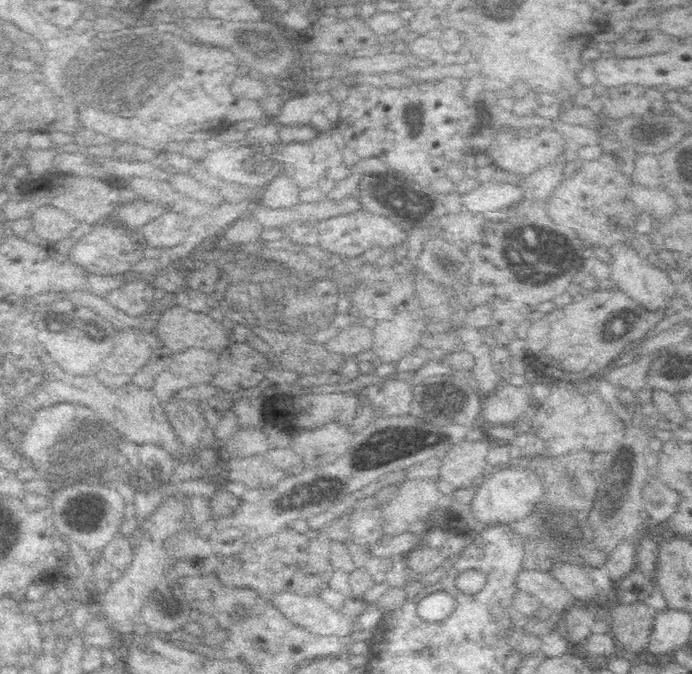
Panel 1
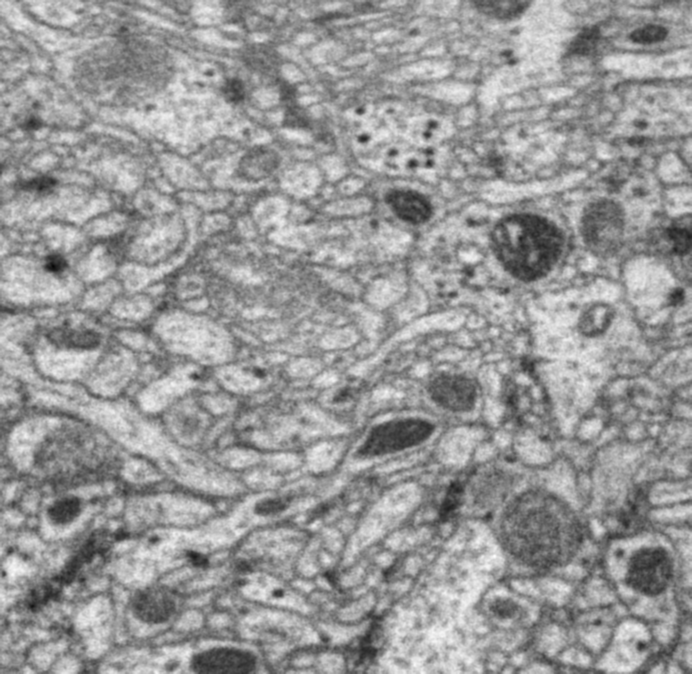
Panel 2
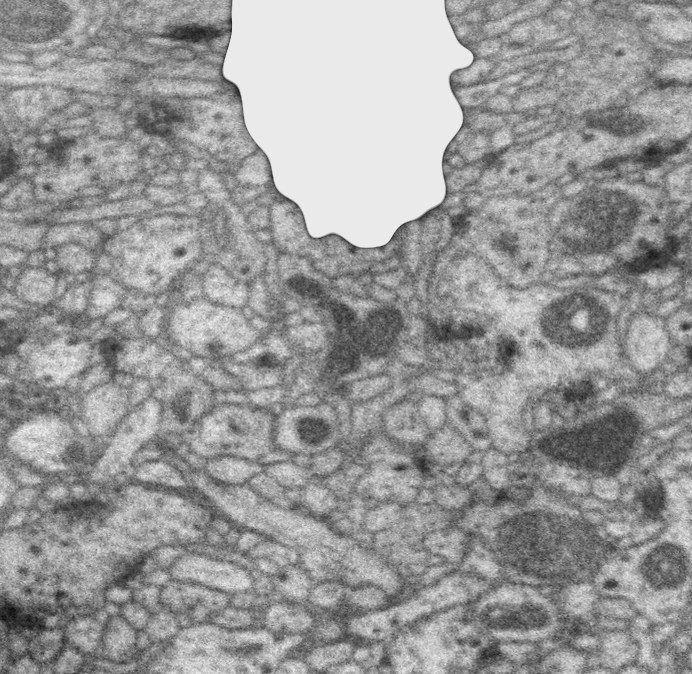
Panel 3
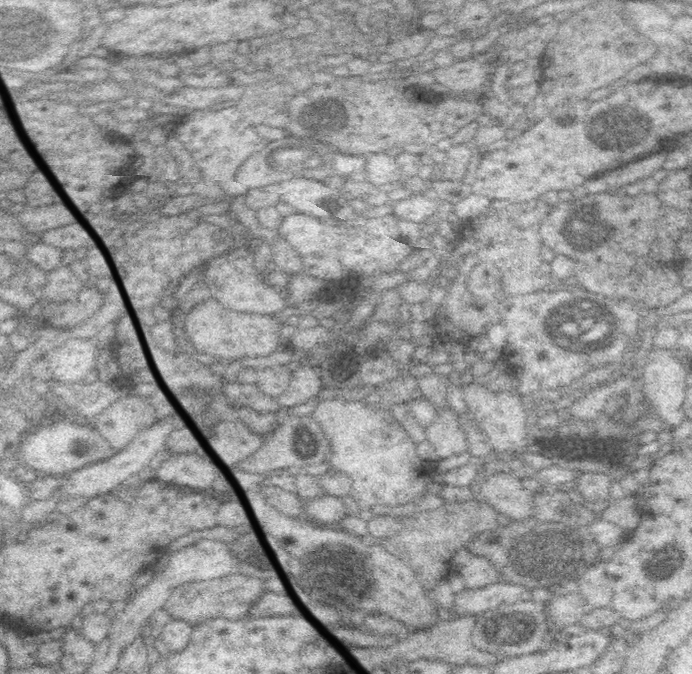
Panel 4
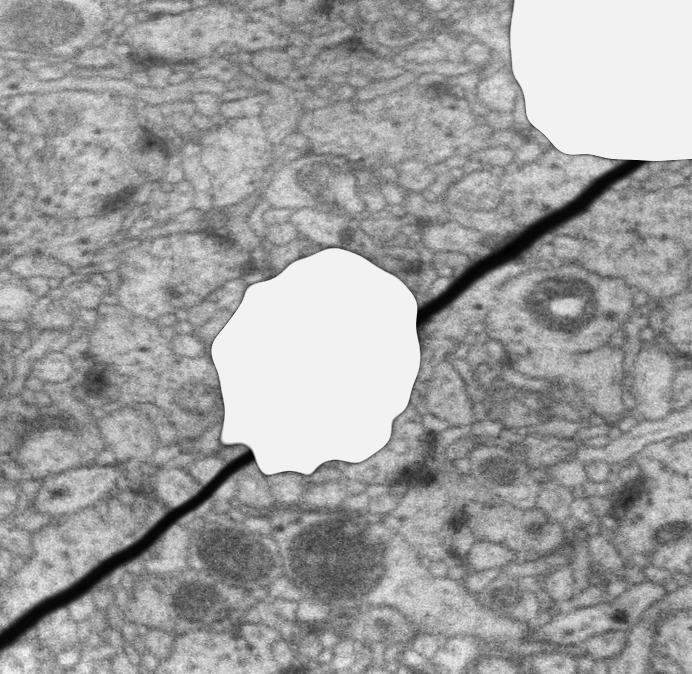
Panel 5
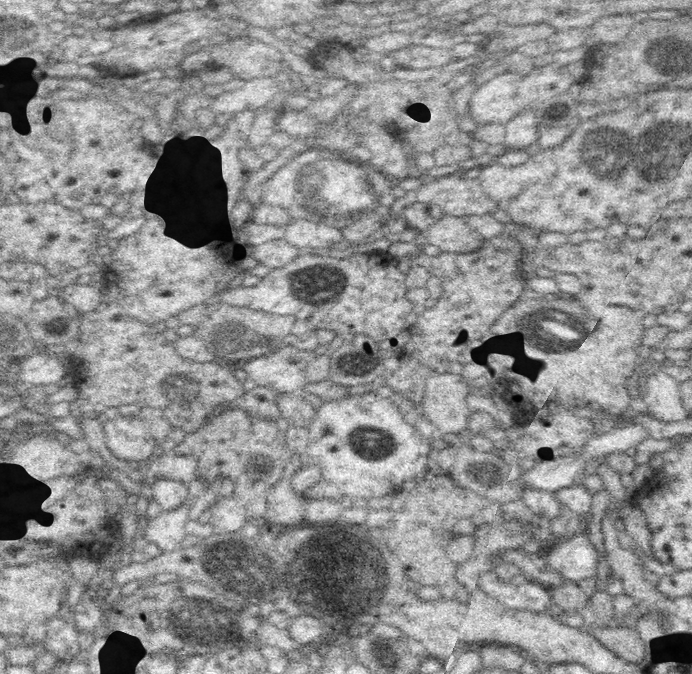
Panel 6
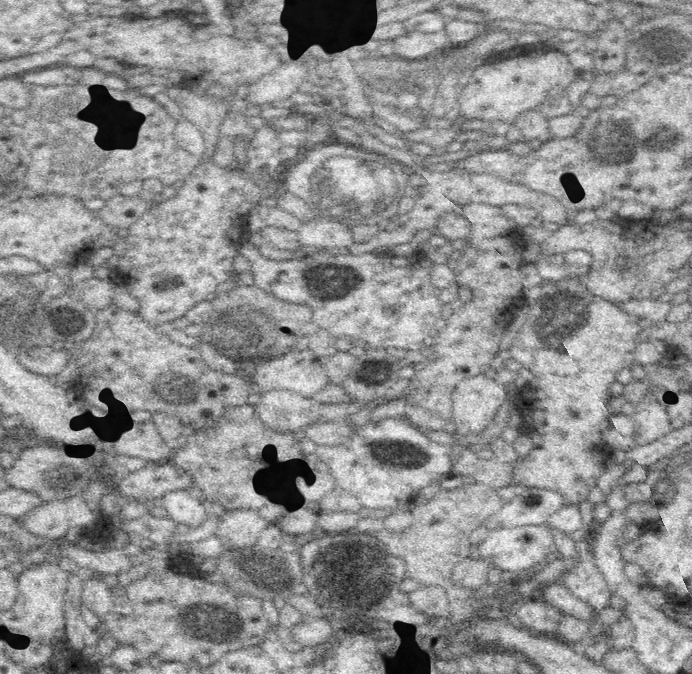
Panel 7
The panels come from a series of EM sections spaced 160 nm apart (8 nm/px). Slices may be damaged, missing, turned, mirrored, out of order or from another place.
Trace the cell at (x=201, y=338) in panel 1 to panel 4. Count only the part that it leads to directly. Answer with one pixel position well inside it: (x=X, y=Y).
(x=211, y=329)

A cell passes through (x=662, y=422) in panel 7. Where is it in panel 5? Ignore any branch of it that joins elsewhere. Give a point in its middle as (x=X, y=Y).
(x=653, y=372)

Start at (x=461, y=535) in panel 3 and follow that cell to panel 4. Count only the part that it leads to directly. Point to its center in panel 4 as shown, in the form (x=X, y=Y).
(x=475, y=572)

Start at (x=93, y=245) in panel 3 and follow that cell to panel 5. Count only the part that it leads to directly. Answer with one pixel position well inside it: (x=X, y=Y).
(x=25, y=267)

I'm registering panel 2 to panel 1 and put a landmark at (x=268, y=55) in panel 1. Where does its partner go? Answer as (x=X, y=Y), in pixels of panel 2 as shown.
(x=265, y=65)

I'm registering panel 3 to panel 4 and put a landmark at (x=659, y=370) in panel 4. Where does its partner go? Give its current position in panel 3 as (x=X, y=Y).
(x=643, y=362)

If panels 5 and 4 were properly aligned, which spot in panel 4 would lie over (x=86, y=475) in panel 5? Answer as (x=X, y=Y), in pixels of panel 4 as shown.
(x=89, y=473)

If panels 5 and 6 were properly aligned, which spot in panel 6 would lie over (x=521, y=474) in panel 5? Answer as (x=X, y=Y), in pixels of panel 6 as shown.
(x=525, y=466)

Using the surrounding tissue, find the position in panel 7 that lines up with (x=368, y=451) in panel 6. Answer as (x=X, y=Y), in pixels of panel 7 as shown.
(x=386, y=461)

